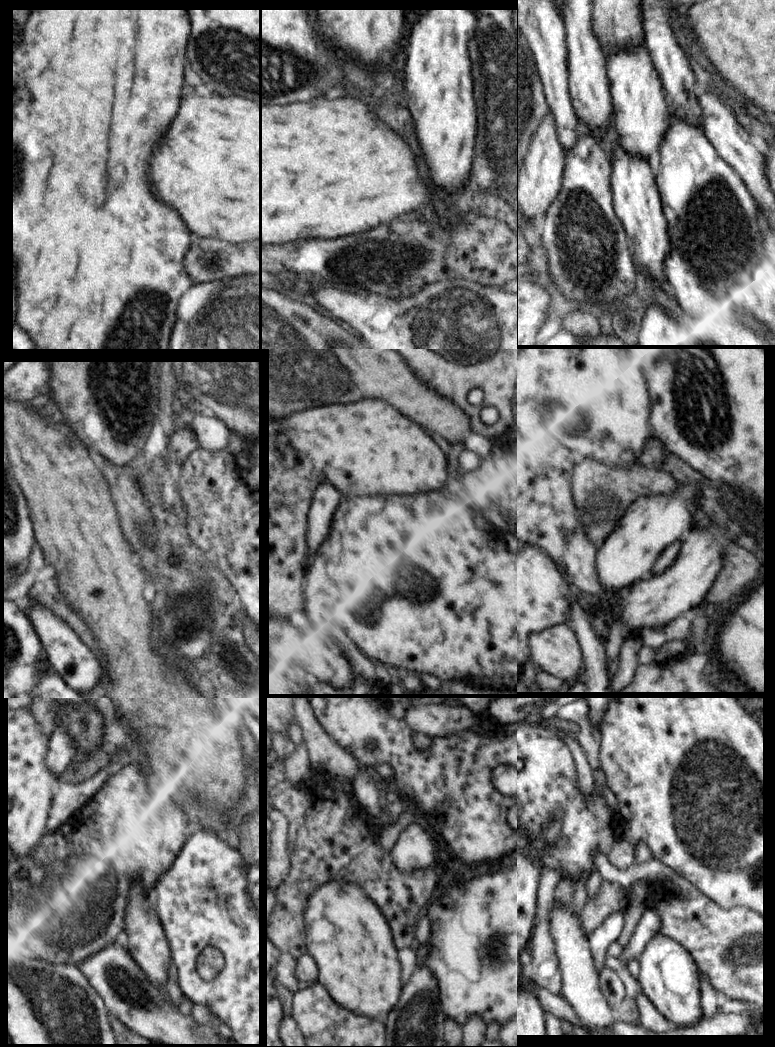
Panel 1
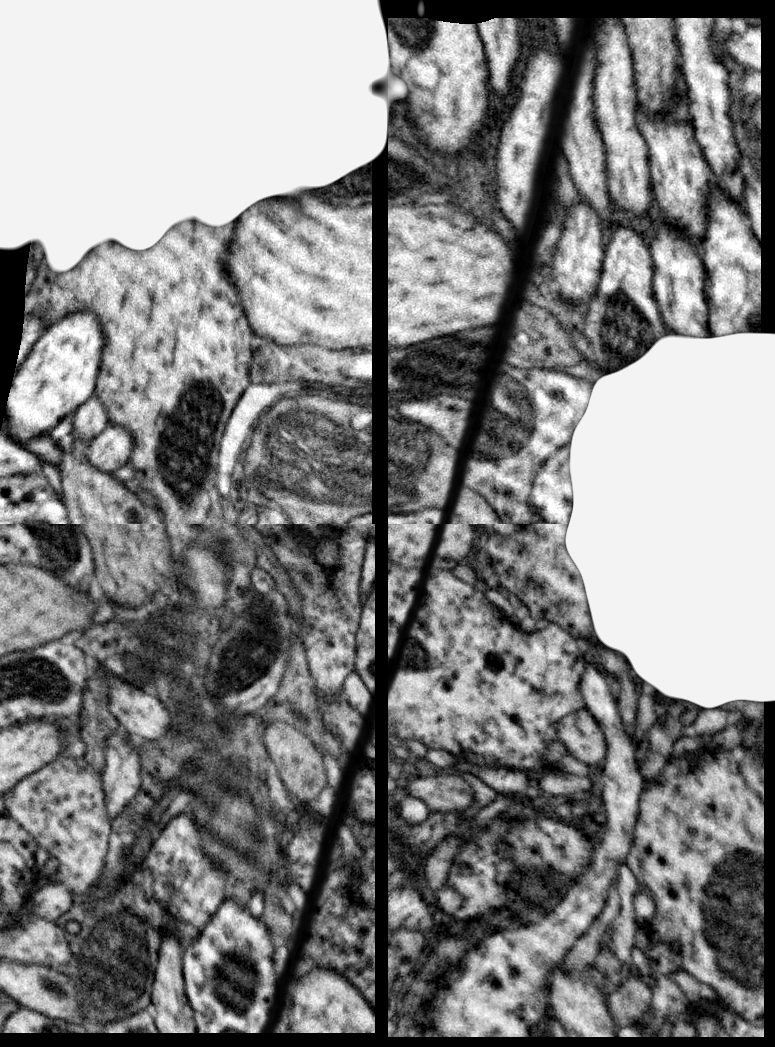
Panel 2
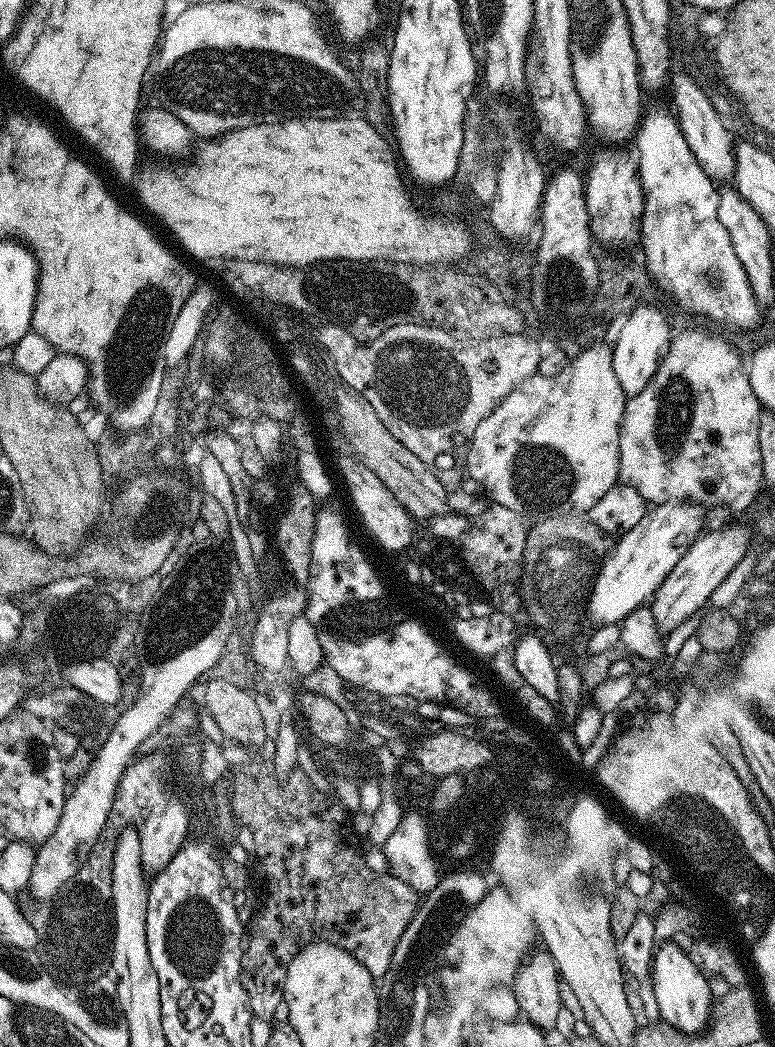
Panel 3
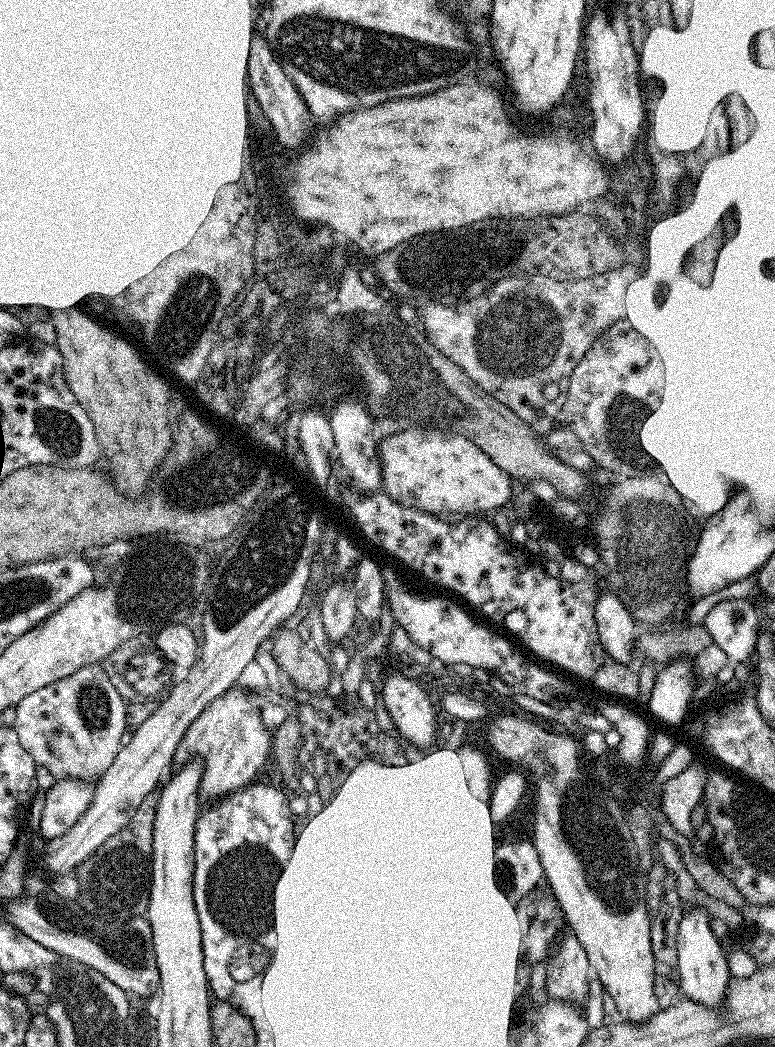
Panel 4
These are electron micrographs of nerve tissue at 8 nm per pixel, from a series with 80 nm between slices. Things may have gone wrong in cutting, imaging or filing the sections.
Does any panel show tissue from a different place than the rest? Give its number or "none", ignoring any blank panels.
none

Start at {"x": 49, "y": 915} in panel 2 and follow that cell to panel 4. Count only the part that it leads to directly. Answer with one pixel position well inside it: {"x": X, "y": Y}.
{"x": 68, "y": 800}

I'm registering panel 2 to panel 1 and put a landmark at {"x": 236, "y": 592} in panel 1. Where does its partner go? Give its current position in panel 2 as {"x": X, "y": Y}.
{"x": 297, "y": 635}

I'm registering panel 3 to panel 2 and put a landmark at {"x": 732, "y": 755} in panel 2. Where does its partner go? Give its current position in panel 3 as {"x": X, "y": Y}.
{"x": 671, "y": 716}

